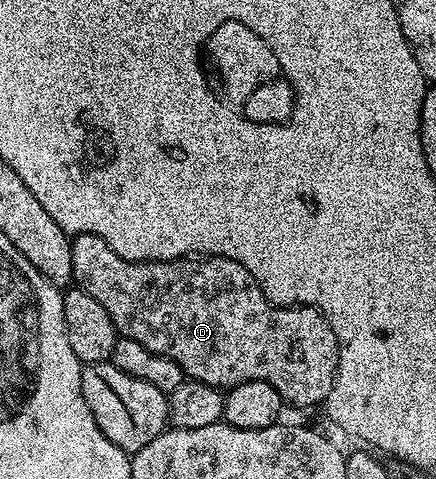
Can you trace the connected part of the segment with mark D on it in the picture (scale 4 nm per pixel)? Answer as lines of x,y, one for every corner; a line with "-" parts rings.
76,233
71,237
71,254
73,255
73,271
71,272
74,284
83,289
105,311
109,311
109,319
113,319
115,332
118,336
137,339
141,347
153,351
157,355
163,355
173,359
177,367
181,367
184,378
200,381
206,385
214,385
220,391
226,391
233,385
240,385
246,381
264,381
269,383
281,395
281,399
288,406
291,405
319,405
322,406
327,400
329,391
333,391
335,382
335,372
339,366
339,344
337,335
333,335
333,327
325,319
325,315
320,309
315,309
311,305
273,305
271,300
263,294
258,281
241,263
237,263
228,257
211,257
210,259
176,259
174,261
126,261
121,255
117,255
97,235
88,233

